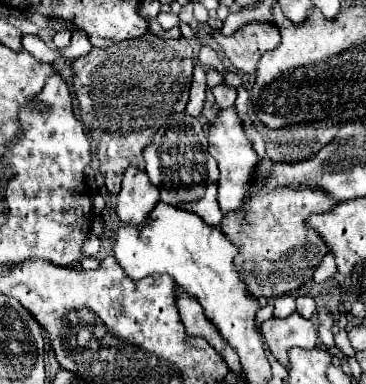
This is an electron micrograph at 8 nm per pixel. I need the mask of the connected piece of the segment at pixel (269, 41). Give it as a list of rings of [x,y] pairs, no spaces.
[[[248,23],[232,37],[222,37],[214,31],[214,39],[236,69],[242,73],[256,73],[260,57],[278,47],[280,31],[272,23]]]

